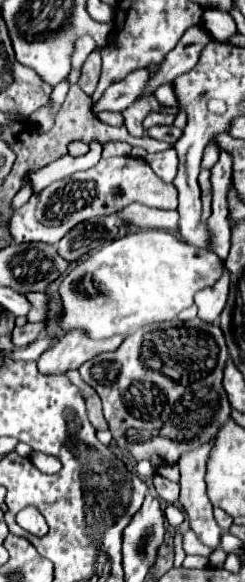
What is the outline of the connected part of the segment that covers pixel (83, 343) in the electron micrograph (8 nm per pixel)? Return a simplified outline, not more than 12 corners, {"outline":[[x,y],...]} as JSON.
{"outline":[[84,332],[56,340],[40,358],[42,374],[66,374],[122,336],[92,340]]}

